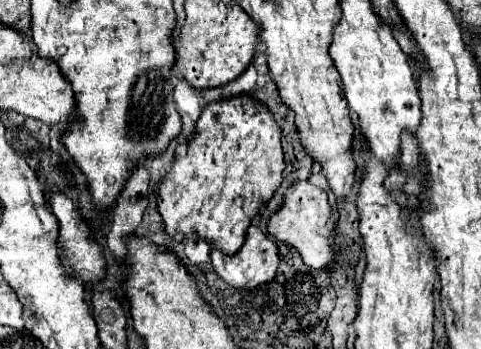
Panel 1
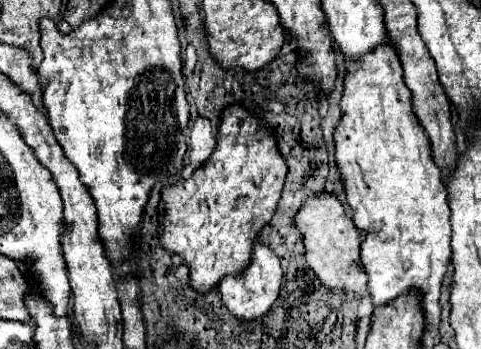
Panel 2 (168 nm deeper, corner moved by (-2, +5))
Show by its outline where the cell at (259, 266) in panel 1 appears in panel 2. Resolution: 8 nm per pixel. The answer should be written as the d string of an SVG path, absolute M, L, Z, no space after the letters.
M256 242L254 244L254 250L252 250L252 260L250 264L238 274L226 274L222 280L220 280L220 294L222 294L222 300L226 302L228 310L242 318L242 320L254 320L258 316L264 316L270 306L274 304L274 300L278 298L278 292L280 292L280 286L284 282L284 274L282 274L282 266L280 266L280 258L262 242Z

